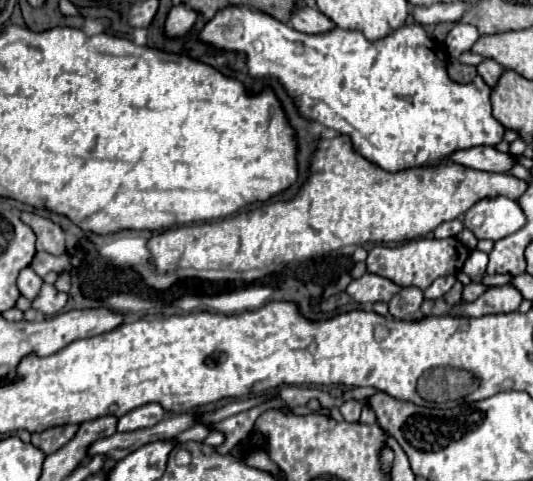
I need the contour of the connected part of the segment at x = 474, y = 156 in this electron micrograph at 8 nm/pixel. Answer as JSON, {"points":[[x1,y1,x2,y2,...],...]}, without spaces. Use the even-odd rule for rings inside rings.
{"points":[[475,146,467,150,455,150,449,160,483,172,509,172,509,168,515,164,515,160,509,154,497,152,491,146]]}

